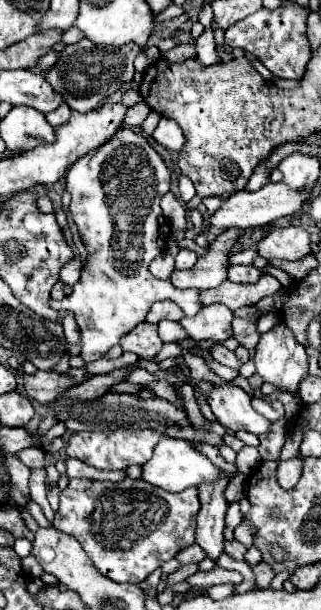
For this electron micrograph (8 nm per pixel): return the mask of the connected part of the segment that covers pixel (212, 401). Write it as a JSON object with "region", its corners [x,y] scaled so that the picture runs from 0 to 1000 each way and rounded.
{"region":[[[698,628],[667,634],[642,654],[698,700],[729,707],[779,707],[791,713],[835,710],[841,690],[785,670],[779,648],[760,638],[723,628]]]}

